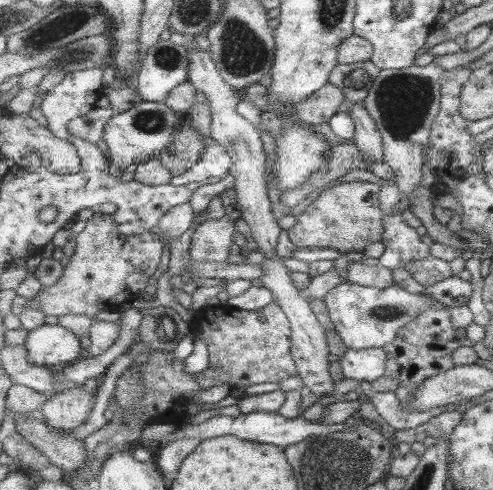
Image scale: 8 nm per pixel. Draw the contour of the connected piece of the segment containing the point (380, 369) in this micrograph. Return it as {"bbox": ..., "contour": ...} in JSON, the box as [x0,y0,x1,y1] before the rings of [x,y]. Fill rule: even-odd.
{"bbox":[340,347,388,383],"contour":[[[374,347],[347,351],[340,362],[345,377],[373,383],[388,374],[388,359],[385,347]]]}

